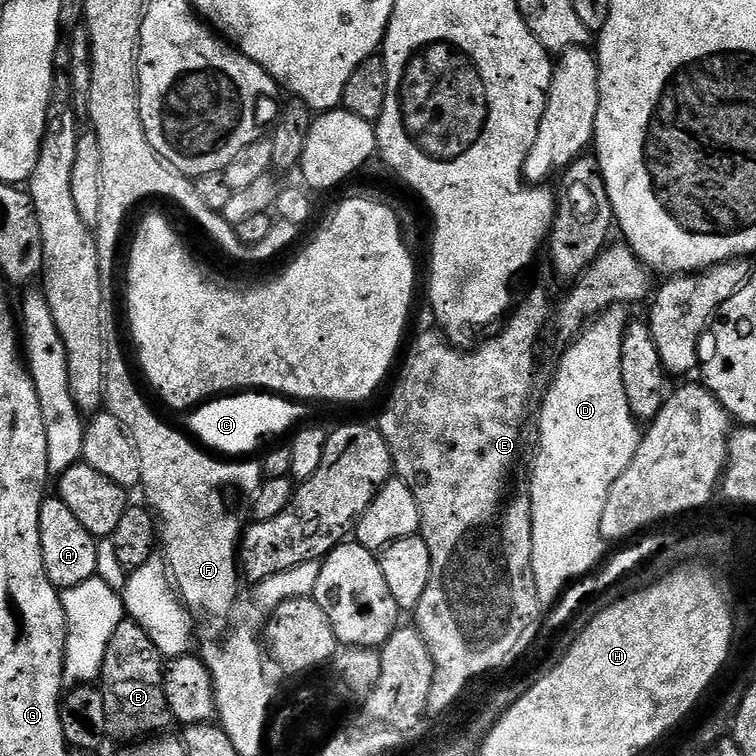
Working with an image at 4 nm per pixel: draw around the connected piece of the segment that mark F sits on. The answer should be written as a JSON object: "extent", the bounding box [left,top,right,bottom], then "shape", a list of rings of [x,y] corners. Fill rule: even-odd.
{"extent":[104,359,261,619],"shape":[[[113,359],[109,363],[104,398],[107,411],[124,423],[134,446],[138,446],[138,458],[142,458],[140,484],[148,499],[147,507],[154,513],[158,525],[158,548],[184,607],[196,618],[226,619],[240,596],[242,585],[242,569],[238,563],[242,523],[228,509],[224,492],[235,488],[249,494],[259,492],[261,465],[217,458],[199,443],[191,444],[192,440],[184,432],[185,437],[166,421],[159,420],[136,389],[124,360]]]}

